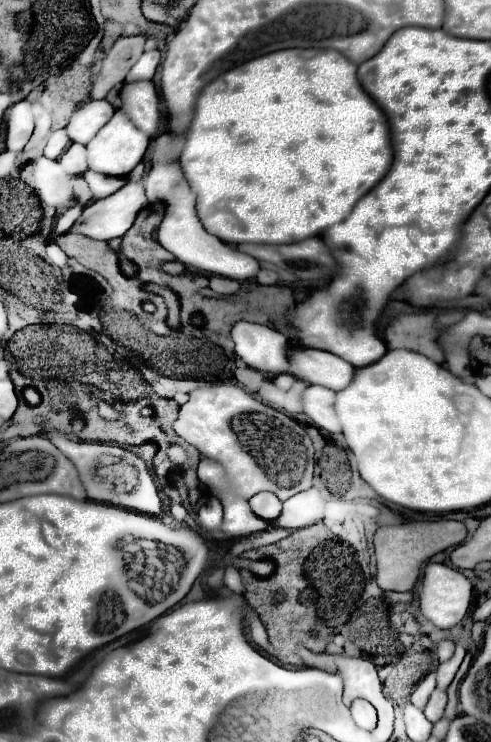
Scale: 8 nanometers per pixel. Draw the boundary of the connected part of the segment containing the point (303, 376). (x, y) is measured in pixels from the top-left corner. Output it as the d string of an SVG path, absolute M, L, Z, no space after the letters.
M293 348L293 376L307 382L307 384L319 384L331 390L343 390L351 384L355 378L357 368L343 358L313 350L313 348Z

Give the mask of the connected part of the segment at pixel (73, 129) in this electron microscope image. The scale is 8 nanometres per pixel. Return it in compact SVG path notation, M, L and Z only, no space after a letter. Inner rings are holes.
M91 100L81 104L67 126L69 138L79 144L87 144L115 114L113 106L107 100Z

